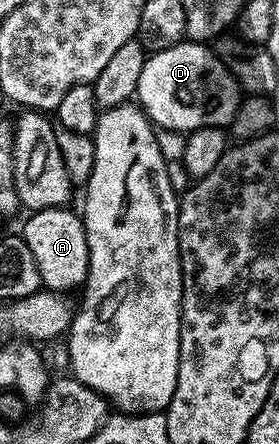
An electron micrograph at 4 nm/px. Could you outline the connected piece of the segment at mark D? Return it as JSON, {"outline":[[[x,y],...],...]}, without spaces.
{"outline":[[[184,40],[164,50],[154,51],[148,57],[147,64],[141,68],[137,102],[143,113],[160,131],[176,130],[180,136],[186,136],[201,128],[210,126],[223,128],[230,124],[241,103],[241,87],[210,45],[202,41]]]}

